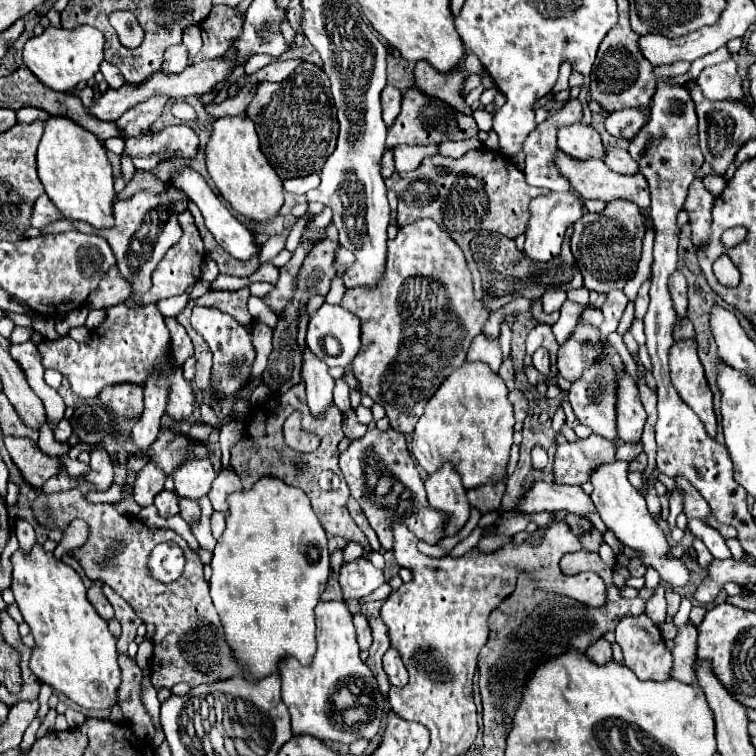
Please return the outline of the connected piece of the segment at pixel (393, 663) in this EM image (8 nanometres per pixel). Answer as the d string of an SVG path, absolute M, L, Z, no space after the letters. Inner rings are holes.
M390 648L386 652L386 656L382 658L382 664L384 664L384 672L388 674L388 680L392 686L402 688L408 684L408 672L406 672L406 668L404 668L404 664L394 648Z

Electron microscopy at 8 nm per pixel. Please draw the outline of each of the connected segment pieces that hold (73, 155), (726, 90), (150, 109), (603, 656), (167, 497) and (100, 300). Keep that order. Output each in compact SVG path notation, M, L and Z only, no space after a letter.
M50 116L44 122L44 136L38 146L38 178L56 204L56 208L72 220L84 220L94 228L108 228L112 220L114 178L104 144L86 128L70 118Z
M730 58L726 62L708 66L698 76L698 86L708 100L740 100L746 98L742 78L736 72L736 62Z
M154 96L154 98L146 100L146 104L138 104L138 106L130 108L126 114L122 114L122 118L116 120L120 136L124 140L128 140L128 138L140 136L144 130L150 130L154 120L160 118L166 102L168 102L166 96Z
M600 638L598 642L594 642L594 644L586 650L586 656L588 656L592 662L596 662L596 664L606 664L606 662L612 660L612 648L610 648L610 644L608 644L604 638Z
M162 490L162 492L154 498L154 506L158 508L158 516L170 518L170 516L178 514L178 496L176 496L174 492Z
M110 268L110 272L104 274L98 288L88 296L88 308L90 310L102 310L116 304L122 304L130 296L130 286L126 280L118 274L118 268Z

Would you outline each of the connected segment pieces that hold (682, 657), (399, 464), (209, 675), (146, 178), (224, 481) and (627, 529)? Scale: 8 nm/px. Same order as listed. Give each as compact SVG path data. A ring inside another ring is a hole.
M688 598L682 600L680 610L674 616L674 624L678 626L678 636L674 638L674 676L680 682L686 684L694 684L696 676L692 672L694 666L694 640L696 640L696 626L688 624L688 614L690 614L692 602Z
M376 428L368 430L362 438L352 440L348 450L340 454L340 470L344 472L344 478L348 482L352 496L360 502L362 512L370 520L370 526L376 530L382 548L386 550L392 548L392 532L390 532L388 522L394 522L394 524L406 522L408 528L418 536L418 540L428 542L428 544L438 544L445 538L442 532L446 525L443 524L447 524L449 515L442 511L432 510L432 506L428 504L420 472L408 452L406 436L402 432L398 430L380 432ZM368 472L382 472L382 476L386 474L388 478L394 478L394 482L390 482L388 486L390 492L386 492L386 496L376 496L376 488L366 486Z
M78 490L56 492L56 494L44 494L42 492L34 502L36 502L36 504L32 504L34 506L34 516L48 530L52 530L52 528L64 530L68 526L70 518L82 518L88 524L90 534L88 534L86 544L72 550L70 554L74 554L74 558L80 560L80 564L86 570L90 580L98 578L98 580L106 582L120 598L124 598L132 606L132 610L136 612L136 616L140 620L144 620L146 624L156 626L154 636L152 636L154 652L152 652L152 664L150 664L150 680L152 680L152 686L156 690L162 690L162 688L170 690L174 684L180 684L180 682L186 682L190 686L200 686L200 684L212 684L212 682L218 682L218 680L228 680L232 676L244 676L242 666L234 660L234 652L232 652L230 644L226 642L222 622L220 622L218 612L216 612L216 608L212 604L212 598L208 594L208 584L206 584L204 574L202 574L202 562L200 562L198 554L194 554L188 548L188 544L184 542L182 536L178 536L176 532L166 530L166 528L146 528L146 526L142 526L142 522L136 516L122 516L110 504L88 504ZM168 540L182 546L184 556L186 556L186 568L184 568L184 572L178 580L174 580L170 584L158 584L158 582L154 582L146 576L144 566L146 566L146 558L148 558L150 550L156 544L168 542ZM114 544L120 544L120 552L116 552L116 556L110 560L108 554L110 554L110 548Z
M136 170L134 178L130 184L126 184L126 188L118 194L120 200L130 200L136 192L150 192L150 194L164 194L164 182L154 178L152 172L144 172L144 170Z
M232 468L220 470L218 476L216 476L214 482L212 482L210 492L208 492L208 498L210 498L210 502L212 502L212 508L226 512L226 510L228 510L226 496L232 494L232 492L238 492L238 490L242 490L240 476L238 476Z
M616 460L616 462L610 462L610 464L600 464L592 470L590 482L594 486L594 492L592 492L590 498L596 506L596 512L600 514L604 524L616 534L616 538L622 544L640 550L640 560L646 566L656 568L664 582L668 582L672 586L684 586L688 582L688 568L684 566L682 560L664 558L666 552L670 550L670 546L666 542L666 536L664 536L662 528L658 526L658 522L650 516L644 496L628 482L626 474L628 474L628 462L622 462L622 460Z

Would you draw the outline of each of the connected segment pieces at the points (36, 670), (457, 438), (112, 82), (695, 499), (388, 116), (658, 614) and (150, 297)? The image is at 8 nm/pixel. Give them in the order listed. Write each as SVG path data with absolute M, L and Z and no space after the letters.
M34 544L28 552L24 552L24 550L14 552L14 554L10 556L10 562L12 562L12 584L10 584L10 588L12 588L12 592L14 592L14 598L16 598L18 606L20 606L20 612L22 612L22 616L24 616L24 622L30 626L32 636L34 636L34 640L36 640L35 647L32 649L32 654L29 660L31 671L40 682L46 683L52 686L52 688L60 690L60 692L64 692L72 702L76 702L78 706L82 706L82 708L86 708L86 710L88 710L88 708L96 708L96 710L112 708L112 704L116 704L116 690L118 690L118 684L120 684L120 668L118 668L116 638L110 634L110 630L108 630L108 622L102 620L102 618L94 612L94 606L88 602L88 598L86 598L86 588L84 588L80 576L76 574L76 570L70 568L68 564L64 564L62 560L58 560L52 552L46 552L40 544Z
M464 362L442 382L436 394L428 400L424 414L420 416L412 434L412 456L428 474L438 470L440 464L448 460L460 472L464 488L476 488L490 480L500 480L506 476L512 434L514 434L514 410L508 400L508 388L504 380L484 362Z
M102 62L100 64L100 72L104 74L104 80L108 82L110 88L120 88L124 84L124 76L120 74L120 70L116 66L112 66L110 62Z
M683 477L676 478L676 484L683 492L683 512L688 518L698 518L702 520L704 524L716 528L716 530L722 530L722 526L716 522L710 506L706 504L706 500L700 496L700 492L690 484Z
M388 84L382 90L382 110L384 110L382 118L384 118L386 126L390 126L396 120L396 116L400 112L400 100L402 100L402 92L398 88L394 88L394 86Z
M656 586L654 588L654 596L646 602L646 610L644 610L658 626L664 624L666 620L666 600L664 600L664 588Z
M184 210L178 216L178 222L182 224L182 238L166 252L166 256L156 266L156 270L152 274L152 288L142 296L144 304L150 304L150 302L156 304L158 300L182 294L188 286L192 286L200 278L200 264L202 264L202 260L204 260L206 254L204 254L202 238L200 238L199 231L196 224L194 224L194 216L188 210Z

